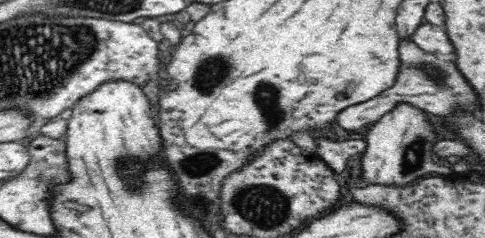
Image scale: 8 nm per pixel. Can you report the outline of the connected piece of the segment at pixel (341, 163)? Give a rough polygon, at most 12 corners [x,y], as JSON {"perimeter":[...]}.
{"perimeter":[[316,138],[316,154],[336,173],[363,154],[363,139]]}

